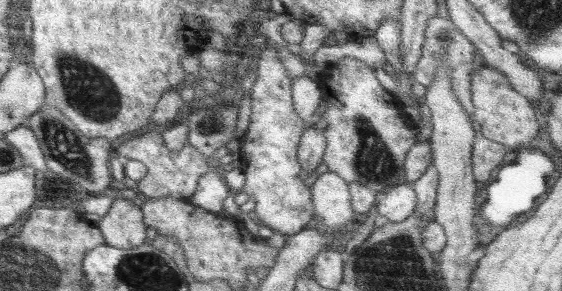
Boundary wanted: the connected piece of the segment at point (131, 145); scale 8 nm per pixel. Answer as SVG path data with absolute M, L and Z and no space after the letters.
M156 128L121 141L116 145L116 152L122 160L135 160L141 162L147 168L147 174L133 185L140 196L154 199L170 196L174 199L188 200L196 191L200 176L211 172L215 163L202 153L198 153L193 145L187 143L185 146L180 151L166 149L162 132Z

